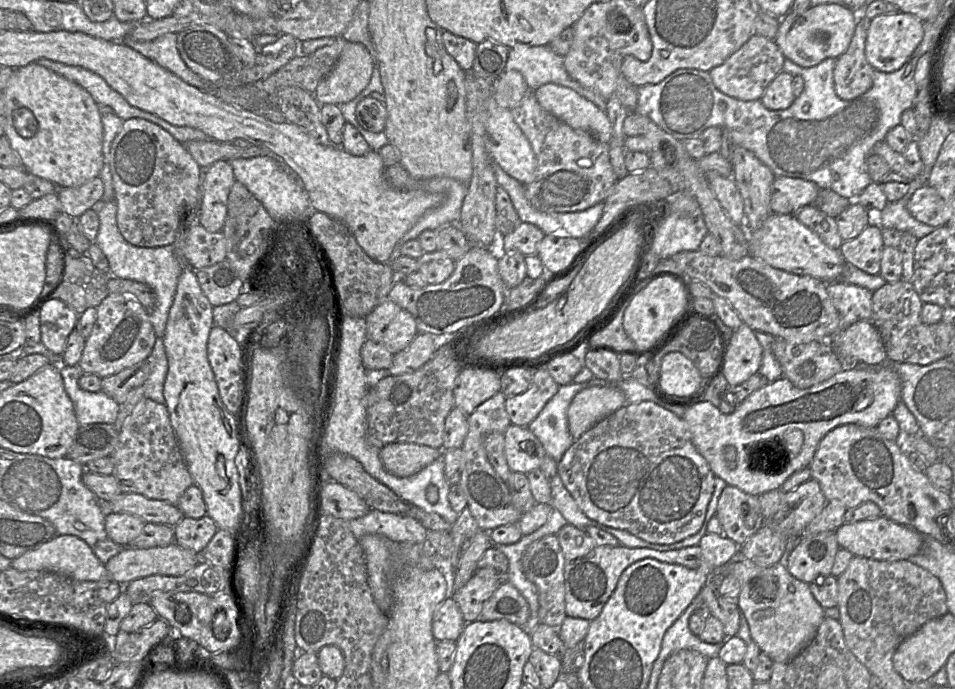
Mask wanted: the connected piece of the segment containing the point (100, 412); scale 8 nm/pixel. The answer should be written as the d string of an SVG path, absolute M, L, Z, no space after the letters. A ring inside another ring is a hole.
M60 365L59 373L63 379L64 388L71 399L76 415L76 419L80 426L92 423L113 424L119 412L119 404L103 391L89 392L83 390L78 385L79 378L84 374L79 365Z

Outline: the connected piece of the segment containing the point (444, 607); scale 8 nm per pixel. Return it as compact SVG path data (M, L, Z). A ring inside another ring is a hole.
M452 596L446 597L435 609L432 618L432 633L436 641L451 640L456 642L465 627L465 620L457 602Z

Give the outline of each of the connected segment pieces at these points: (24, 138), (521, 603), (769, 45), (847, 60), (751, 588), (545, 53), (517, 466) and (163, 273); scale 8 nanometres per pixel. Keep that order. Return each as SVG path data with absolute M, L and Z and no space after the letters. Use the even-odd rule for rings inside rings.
M36 62L16 68L4 90L5 135L27 173L51 181L56 187L80 186L98 177L104 162L103 124L98 104L82 86Z
M504 581L484 603L478 620L508 620L524 627L530 618L530 607L524 596L509 581Z
M752 35L725 62L709 71L715 87L725 95L741 101L760 100L773 79L782 71L785 57L774 40Z
M858 14L858 23L848 49L837 58L833 71L834 90L843 100L853 100L873 85L874 68L865 56L865 44L871 19Z
M737 556L726 565L726 574L732 574L740 582L741 591L736 604L748 622L751 639L773 662L788 662L809 645L826 617L824 608L814 598L809 584L791 575L784 562L762 567L749 559Z
M513 45L509 50L505 69L520 72L531 90L548 83L564 86L574 90L606 113L607 100L572 79L564 67L564 57L554 53L549 45Z
M510 424L504 432L504 453L512 472L529 473L540 469L546 451L527 428Z
M100 199L91 209L94 209L99 217L99 230L94 242L108 259L110 274L118 278L145 283L154 290L156 305L150 311L150 321L156 337L163 337L178 278L182 272L180 260L176 255L176 246L169 244L158 247L141 247L129 243L122 236L117 225L117 203L115 200L104 202Z

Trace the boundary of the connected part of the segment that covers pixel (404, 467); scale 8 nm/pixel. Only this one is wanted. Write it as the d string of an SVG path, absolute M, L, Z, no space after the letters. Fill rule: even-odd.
M407 442L385 445L379 452L386 471L397 477L409 477L442 456L442 449Z

